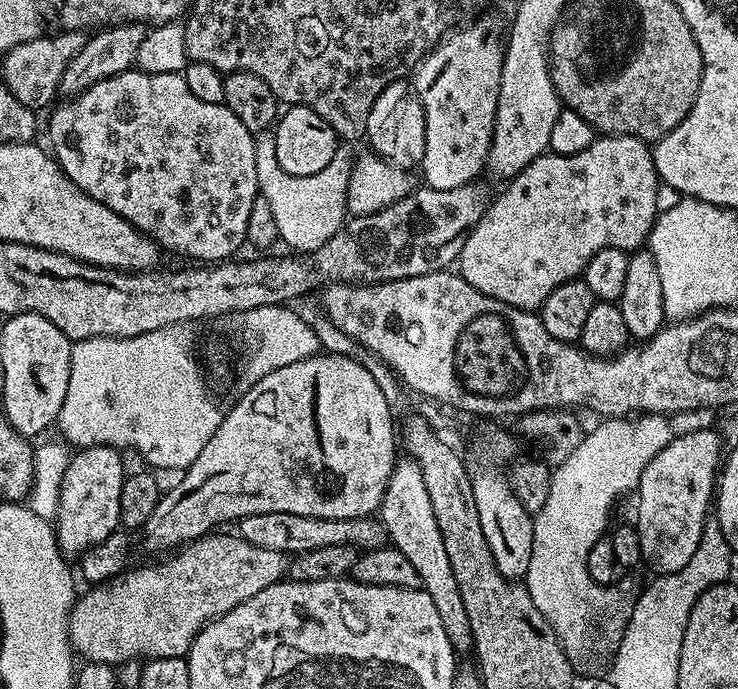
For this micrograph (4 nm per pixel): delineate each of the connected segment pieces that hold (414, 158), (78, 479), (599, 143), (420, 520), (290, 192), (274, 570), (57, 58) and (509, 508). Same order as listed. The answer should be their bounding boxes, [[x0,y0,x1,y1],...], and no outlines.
[[364,81,425,171],[54,444,126,557],[458,135,662,310],[378,458,472,654],[256,134,353,230],[68,534,290,666],[3,30,86,110],[471,472,534,582]]

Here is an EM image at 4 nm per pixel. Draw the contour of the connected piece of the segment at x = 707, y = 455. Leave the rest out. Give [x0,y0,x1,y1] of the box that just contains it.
[634,428,722,576]

